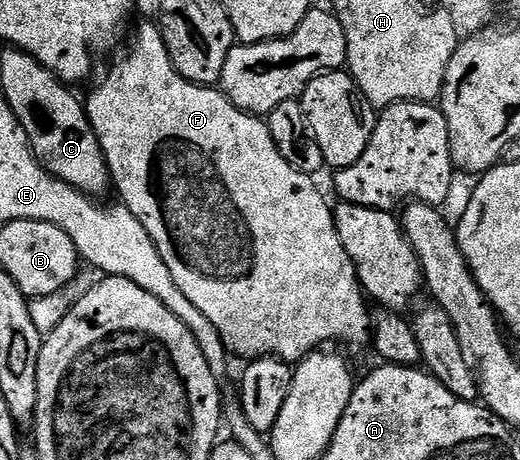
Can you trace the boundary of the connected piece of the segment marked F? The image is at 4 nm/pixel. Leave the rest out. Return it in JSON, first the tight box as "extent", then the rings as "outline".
{"extent":[84,23,371,362],"outline":[[[156,23],[145,24],[134,34],[129,53],[102,78],[101,85],[90,94],[89,100],[84,101],[84,105],[89,124],[95,130],[101,152],[105,155],[112,187],[117,187],[117,192],[121,195],[120,203],[129,208],[135,218],[139,218],[143,230],[147,230],[147,234],[155,242],[167,270],[171,270],[175,286],[183,290],[187,302],[192,302],[198,310],[203,310],[205,317],[214,324],[215,330],[219,330],[219,338],[234,357],[271,356],[286,362],[300,362],[310,352],[328,345],[325,344],[328,340],[342,340],[345,344],[370,343],[371,308],[361,283],[357,280],[355,266],[339,238],[334,209],[331,204],[329,208],[324,194],[317,189],[318,181],[295,170],[295,166],[291,166],[291,162],[287,162],[287,158],[279,154],[279,146],[275,146],[268,123],[262,117],[235,107],[224,92],[216,87],[184,80],[167,54],[163,34]]]}

